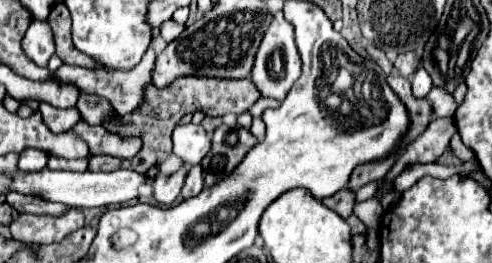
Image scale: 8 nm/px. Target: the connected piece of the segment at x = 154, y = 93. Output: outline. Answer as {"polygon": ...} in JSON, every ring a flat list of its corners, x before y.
{"polygon":[[179,76,169,88,155,88,153,84,147,86,145,98,137,110,125,116,113,116,103,120,103,128,121,136,121,138,141,138,143,146,133,159,115,158,115,156,93,156,89,162,89,170,97,172,111,172,111,170,127,169,145,174,151,166,161,166,172,154,171,135,179,120,189,112,207,112,211,116,223,116,227,112,243,114,247,112,257,100,261,92,251,82,251,78,241,80,225,80,225,78,207,78,207,76]]}

